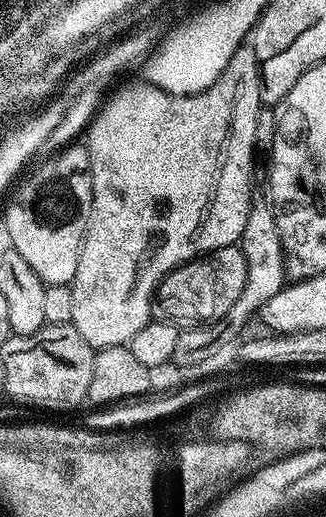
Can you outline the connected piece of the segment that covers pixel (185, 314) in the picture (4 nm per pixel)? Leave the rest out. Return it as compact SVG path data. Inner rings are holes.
M241 246L221 247L203 254L165 275L154 293L153 318L181 321L186 325L209 325L224 318L228 309L240 301L247 277L248 265Z

